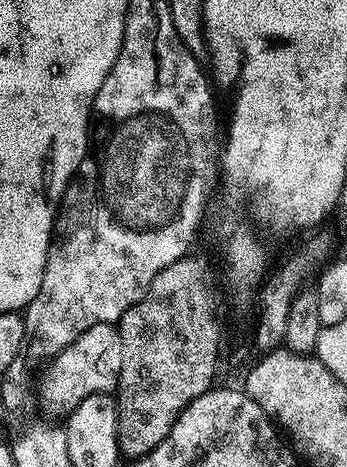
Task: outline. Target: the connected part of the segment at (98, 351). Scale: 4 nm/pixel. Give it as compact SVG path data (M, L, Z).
M115 324L89 326L72 344L50 357L39 380L39 396L55 416L66 417L89 394L114 393L121 374L121 338Z

